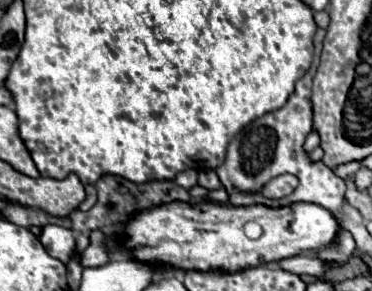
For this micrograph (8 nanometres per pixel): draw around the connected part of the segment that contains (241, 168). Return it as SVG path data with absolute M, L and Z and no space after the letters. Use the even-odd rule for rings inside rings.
M317 29L315 33L315 57L309 67L309 71L295 83L293 95L287 99L287 103L271 113L265 113L263 117L251 121L245 129L241 129L235 139L227 147L227 159L223 165L219 165L215 171L219 175L221 185L225 187L229 195L229 205L241 207L241 205L267 205L267 207L285 207L291 203L315 203L333 213L333 217L339 221L339 231L333 243L317 249L313 257L321 259L327 267L343 267L353 255L355 255L355 239L353 235L341 225L341 209L345 203L345 181L337 177L323 161L311 161L311 157L305 153L303 143L307 135L313 129L313 103L311 103L311 79L317 71L319 65L319 53L321 53L321 43L325 37L325 29ZM281 173L293 173L299 179L297 189L283 197L283 199L265 199L261 197L259 191L269 179L281 175Z

